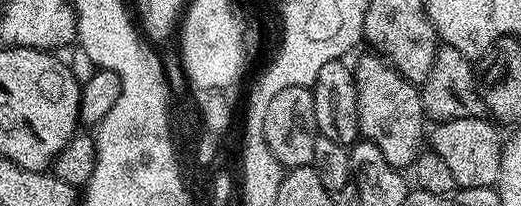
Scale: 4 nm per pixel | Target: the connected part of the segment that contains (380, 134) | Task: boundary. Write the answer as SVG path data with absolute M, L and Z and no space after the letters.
M372 56L359 58L353 69L353 78L357 84L360 136L375 143L391 167L405 171L423 151L424 145L421 144L427 141L427 118L421 102L421 91L384 57Z

